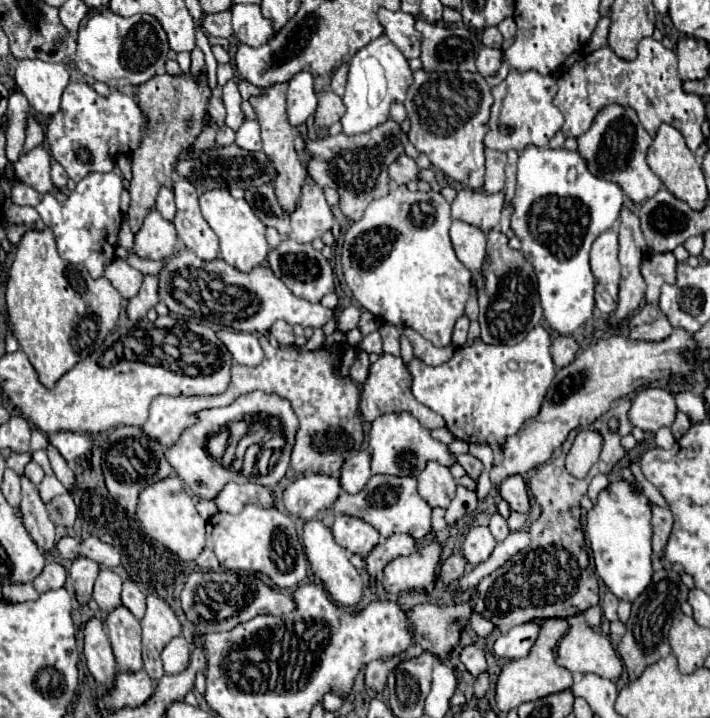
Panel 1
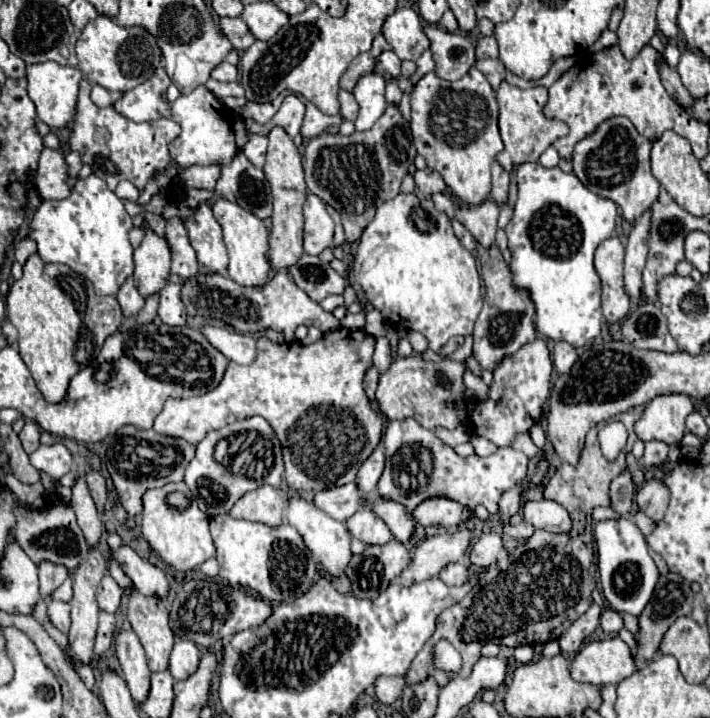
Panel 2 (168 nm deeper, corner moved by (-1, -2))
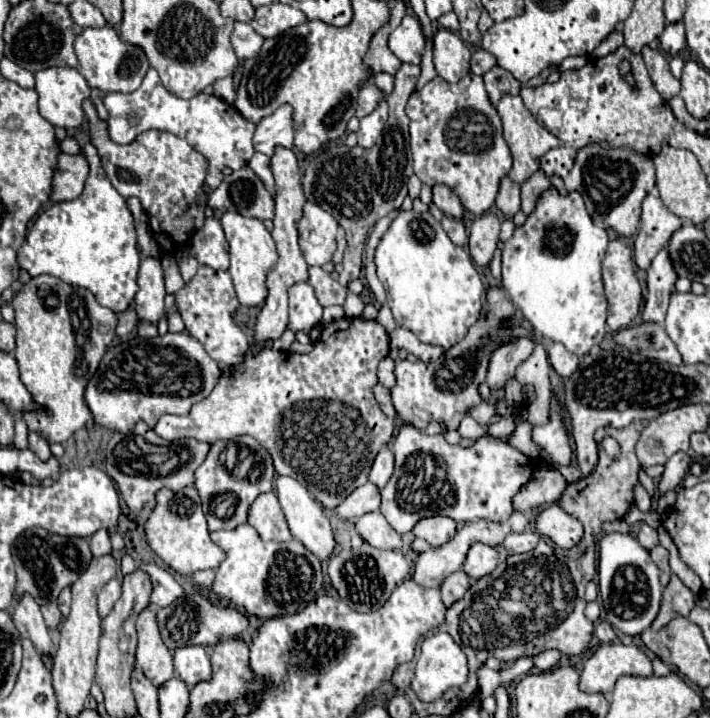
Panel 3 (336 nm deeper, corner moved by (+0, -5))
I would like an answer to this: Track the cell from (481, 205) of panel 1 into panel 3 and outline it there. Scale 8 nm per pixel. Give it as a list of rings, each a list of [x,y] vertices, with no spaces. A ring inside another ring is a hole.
[[[485,213],[477,217],[471,225],[471,241],[469,241],[469,253],[479,267],[487,267],[493,259],[493,253],[497,249],[499,241],[499,219],[493,213]]]

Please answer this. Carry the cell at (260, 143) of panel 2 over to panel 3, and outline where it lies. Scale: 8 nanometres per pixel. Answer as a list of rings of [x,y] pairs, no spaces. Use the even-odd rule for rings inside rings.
[[[255,153],[255,155],[251,157],[251,161],[249,161],[249,167],[251,167],[251,169],[255,171],[255,175],[263,181],[265,189],[267,189],[271,195],[275,195],[275,181],[273,181],[269,157],[263,155],[263,153]]]

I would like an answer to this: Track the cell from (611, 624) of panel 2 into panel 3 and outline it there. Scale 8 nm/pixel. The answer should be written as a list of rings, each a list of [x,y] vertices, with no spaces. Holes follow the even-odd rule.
[[[599,621],[595,625],[595,637],[601,641],[601,643],[611,643],[617,635],[613,631],[613,627],[607,623],[607,621]]]

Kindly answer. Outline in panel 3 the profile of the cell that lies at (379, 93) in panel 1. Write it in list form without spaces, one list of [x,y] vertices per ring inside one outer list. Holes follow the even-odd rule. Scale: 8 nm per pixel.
[[[381,101],[381,105],[373,113],[369,113],[367,117],[361,119],[361,127],[357,131],[359,147],[365,147],[365,149],[373,147],[385,127],[385,121],[387,121],[387,103]]]

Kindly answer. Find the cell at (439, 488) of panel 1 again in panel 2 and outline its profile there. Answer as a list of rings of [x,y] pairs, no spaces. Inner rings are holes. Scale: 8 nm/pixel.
[[[434,496],[434,498],[422,500],[414,508],[414,518],[422,526],[440,524],[440,526],[446,528],[446,526],[460,524],[460,512],[462,512],[462,504],[460,502],[454,502],[454,500],[442,498],[442,496]]]

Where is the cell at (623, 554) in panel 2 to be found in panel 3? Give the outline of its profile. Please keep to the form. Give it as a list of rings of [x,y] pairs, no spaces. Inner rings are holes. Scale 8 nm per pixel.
[[[609,533],[599,543],[599,577],[601,597],[607,611],[607,621],[613,629],[637,637],[651,627],[661,605],[659,567],[651,561],[649,551],[637,543],[631,535]]]

